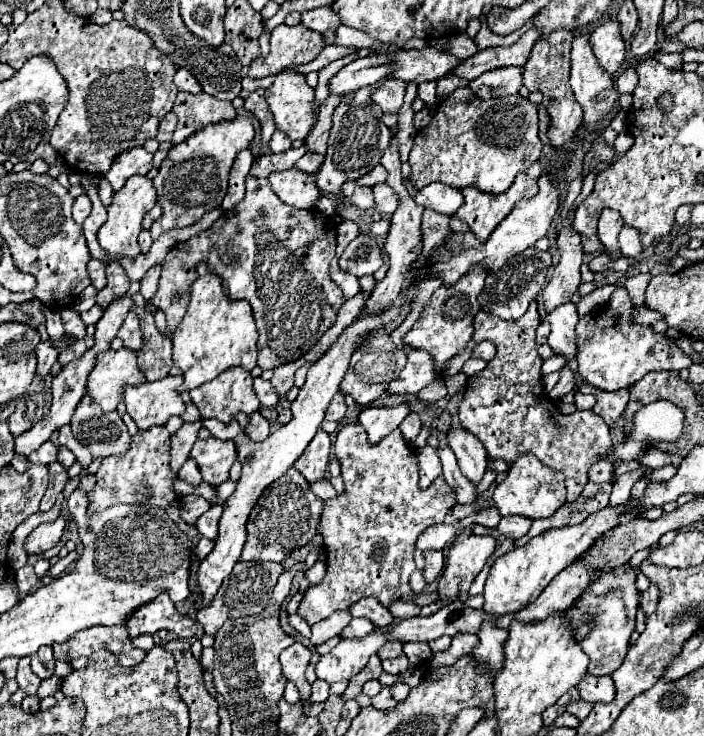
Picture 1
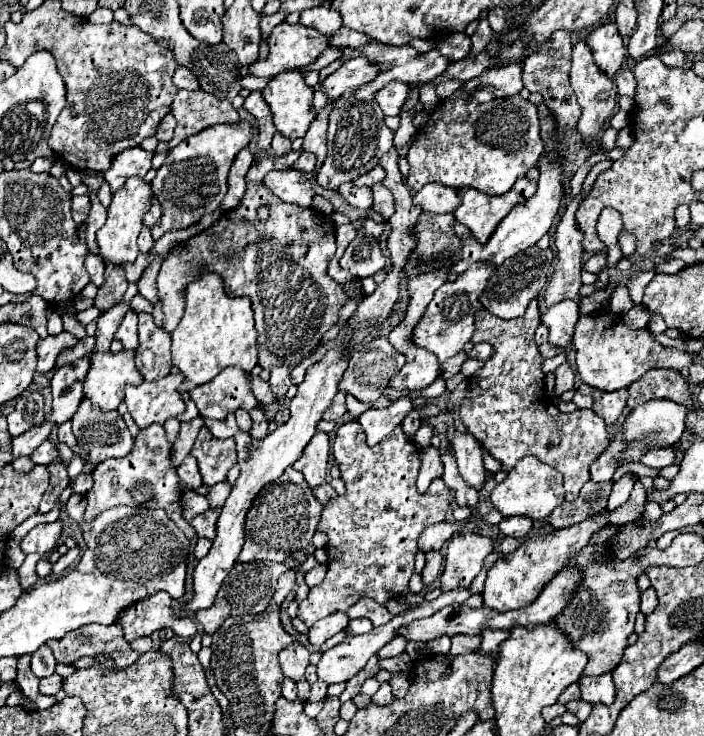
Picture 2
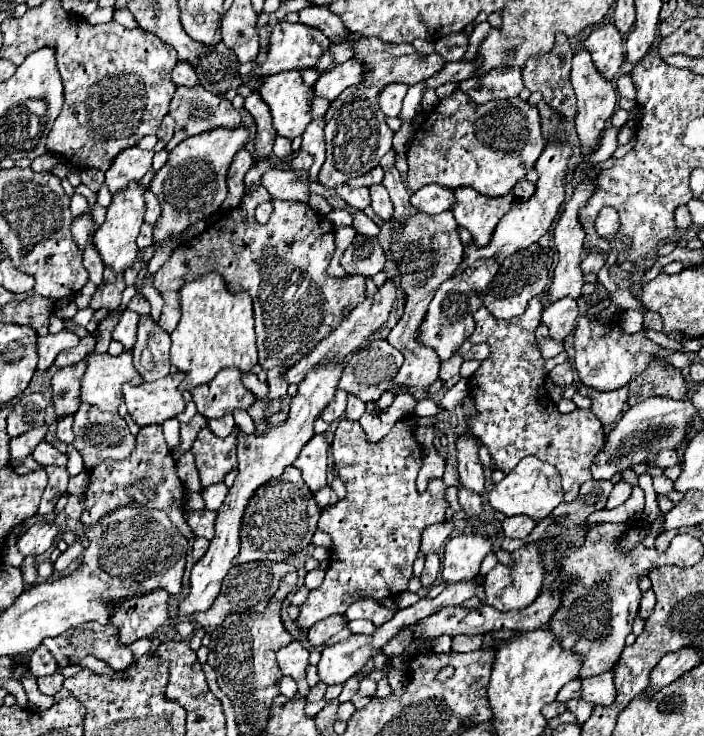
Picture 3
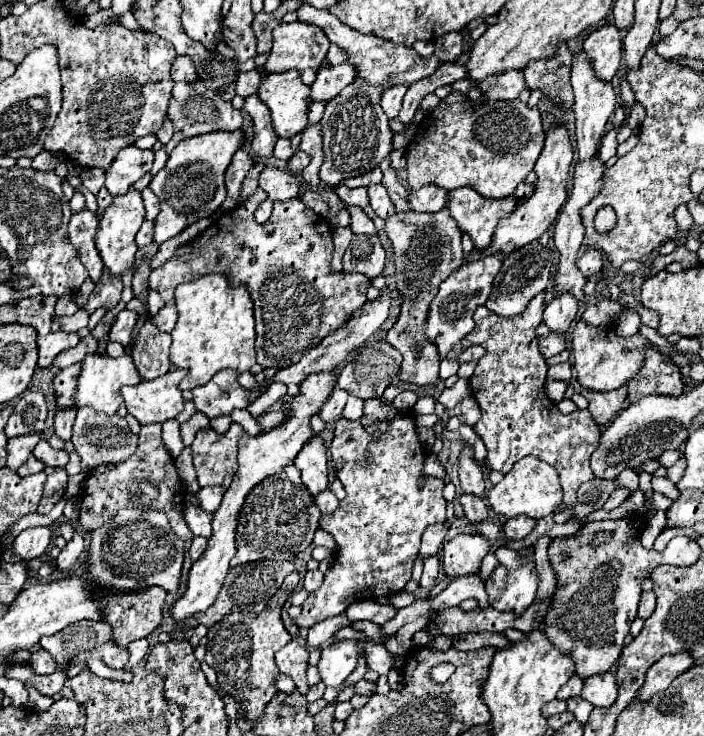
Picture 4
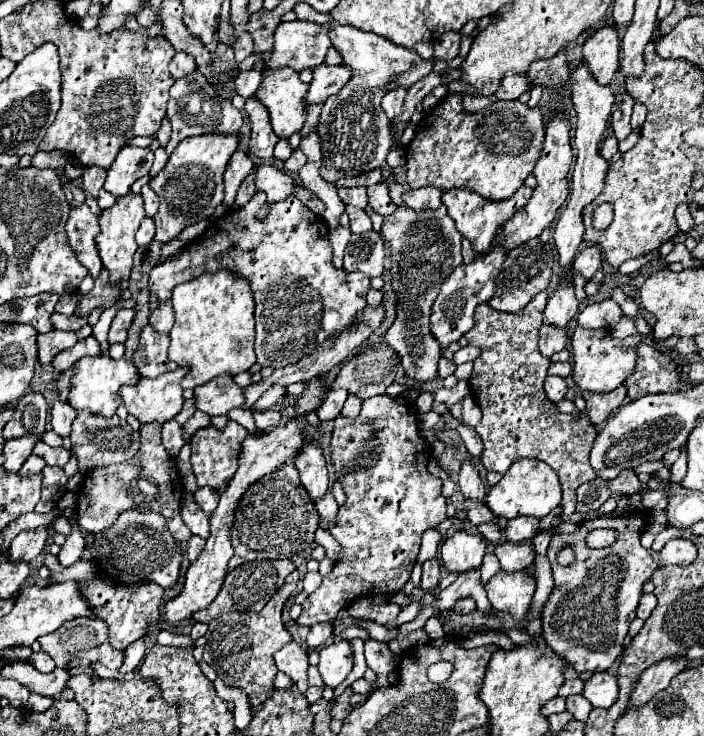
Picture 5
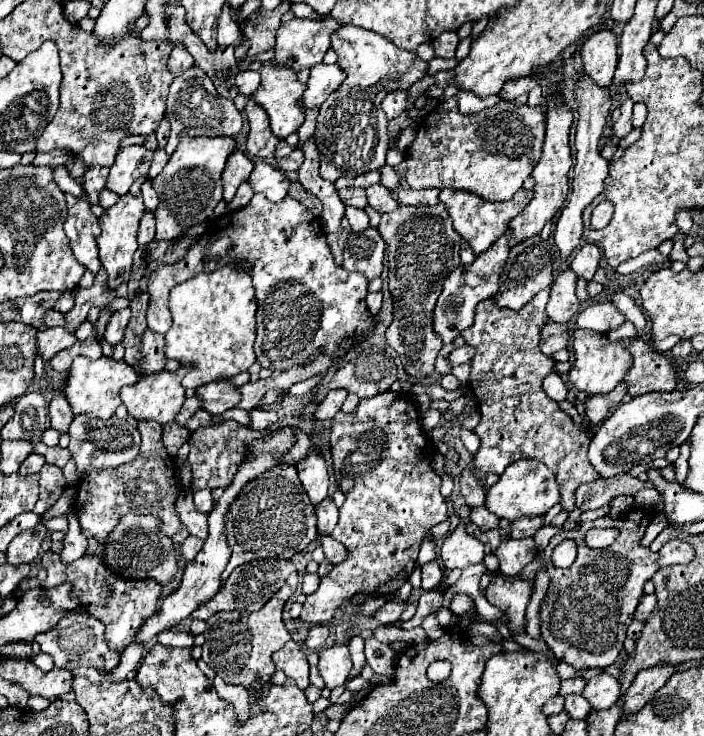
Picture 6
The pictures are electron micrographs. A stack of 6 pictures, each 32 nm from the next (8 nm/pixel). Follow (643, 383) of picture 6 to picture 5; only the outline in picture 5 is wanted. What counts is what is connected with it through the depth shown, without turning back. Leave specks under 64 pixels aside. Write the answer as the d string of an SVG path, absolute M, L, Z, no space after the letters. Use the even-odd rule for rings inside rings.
M640 342L636 346L636 356L636 368L626 380L628 396L632 400L646 394L680 390L680 376L676 372L674 360L668 354L656 350L654 344Z

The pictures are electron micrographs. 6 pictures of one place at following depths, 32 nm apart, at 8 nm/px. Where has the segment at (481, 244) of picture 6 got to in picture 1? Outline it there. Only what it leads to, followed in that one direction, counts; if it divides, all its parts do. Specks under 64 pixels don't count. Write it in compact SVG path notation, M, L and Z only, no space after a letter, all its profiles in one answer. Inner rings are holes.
M526 174L516 176L512 188L504 194L484 194L474 186L462 188L464 204L454 216L464 220L476 234L476 238L484 242L520 200L532 198L536 192L536 180Z

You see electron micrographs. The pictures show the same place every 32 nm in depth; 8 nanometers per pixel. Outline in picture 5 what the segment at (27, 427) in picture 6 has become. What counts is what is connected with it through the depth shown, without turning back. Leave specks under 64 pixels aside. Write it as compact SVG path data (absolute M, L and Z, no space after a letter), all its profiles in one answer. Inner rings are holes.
M40 392L24 394L14 408L14 416L4 426L4 438L6 440L22 436L40 438L46 430L46 416L48 404Z

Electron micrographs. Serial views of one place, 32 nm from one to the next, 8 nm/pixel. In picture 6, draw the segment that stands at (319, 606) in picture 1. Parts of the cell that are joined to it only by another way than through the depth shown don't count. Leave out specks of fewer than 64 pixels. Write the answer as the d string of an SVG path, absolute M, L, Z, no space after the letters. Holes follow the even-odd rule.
M380 392L374 398L360 400L354 414L338 412L332 418L330 430L330 452L334 460L334 472L342 494L346 496L344 506L340 508L340 520L332 532L332 536L342 542L350 556L334 566L326 576L320 578L320 586L314 594L310 594L304 602L304 610L300 620L304 622L326 622L332 618L334 610L342 600L350 598L356 592L386 596L400 588L408 576L412 574L420 550L420 542L424 534L438 522L448 518L446 498L440 494L442 478L432 470L434 444L426 438L420 420L416 398L410 392Z

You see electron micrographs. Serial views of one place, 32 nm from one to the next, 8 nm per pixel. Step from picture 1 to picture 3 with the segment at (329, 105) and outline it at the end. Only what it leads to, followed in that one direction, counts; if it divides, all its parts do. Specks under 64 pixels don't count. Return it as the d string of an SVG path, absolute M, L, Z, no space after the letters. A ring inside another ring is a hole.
M324 118L308 124L306 132L302 134L300 148L314 158L312 168L306 172L306 178L312 182L318 182L318 172L320 172L320 166L324 164Z

